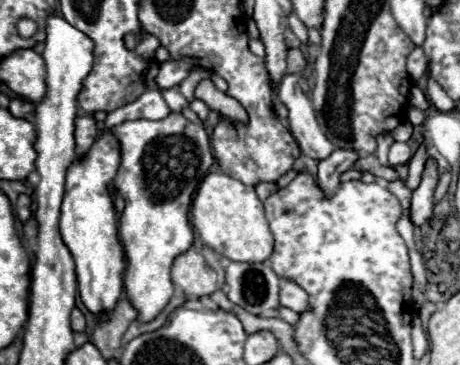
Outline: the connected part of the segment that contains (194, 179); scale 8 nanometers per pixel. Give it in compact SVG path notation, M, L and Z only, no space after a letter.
M170 112L162 120L144 120L144 118L126 120L114 126L112 134L116 136L122 148L122 162L114 178L114 186L118 188L118 192L126 202L118 228L128 260L128 268L124 272L124 288L128 292L128 298L132 300L132 306L138 310L138 318L142 322L148 322L162 312L162 308L174 294L174 284L170 280L170 266L178 254L186 252L192 246L194 234L188 222L188 212L194 190L198 188L202 176L212 166L214 156L210 152L210 142L204 126L186 120L180 112Z

